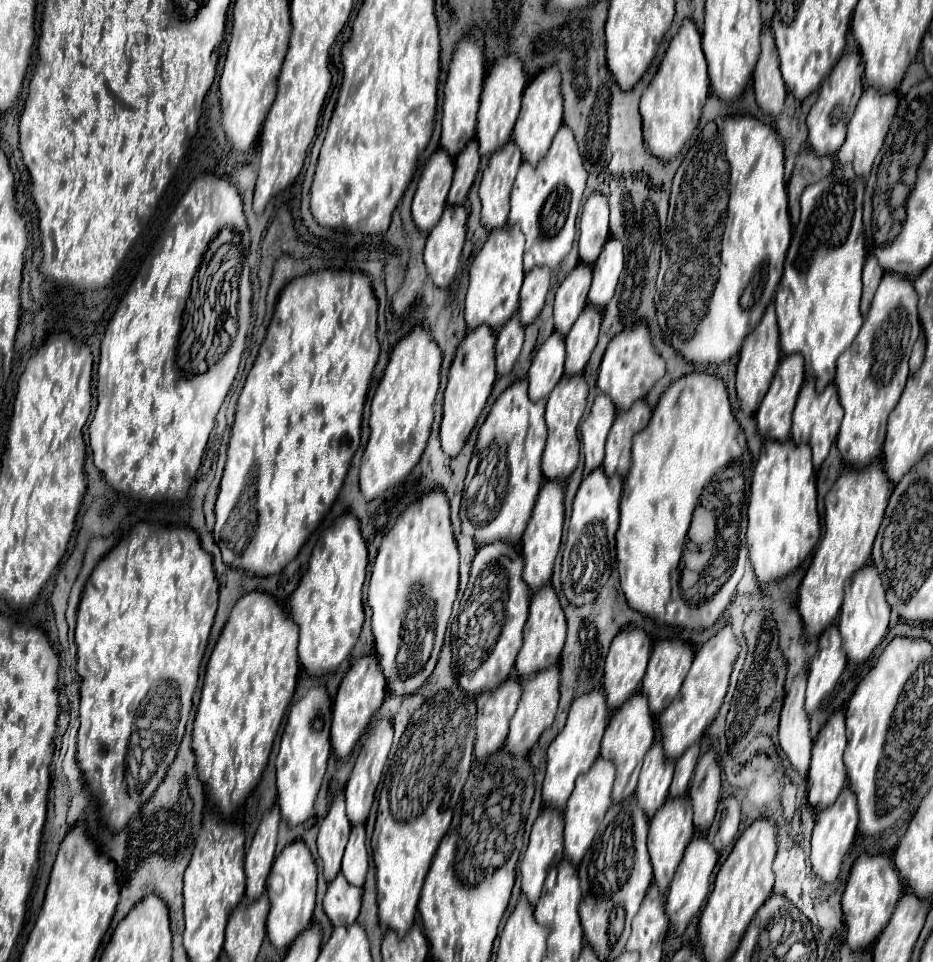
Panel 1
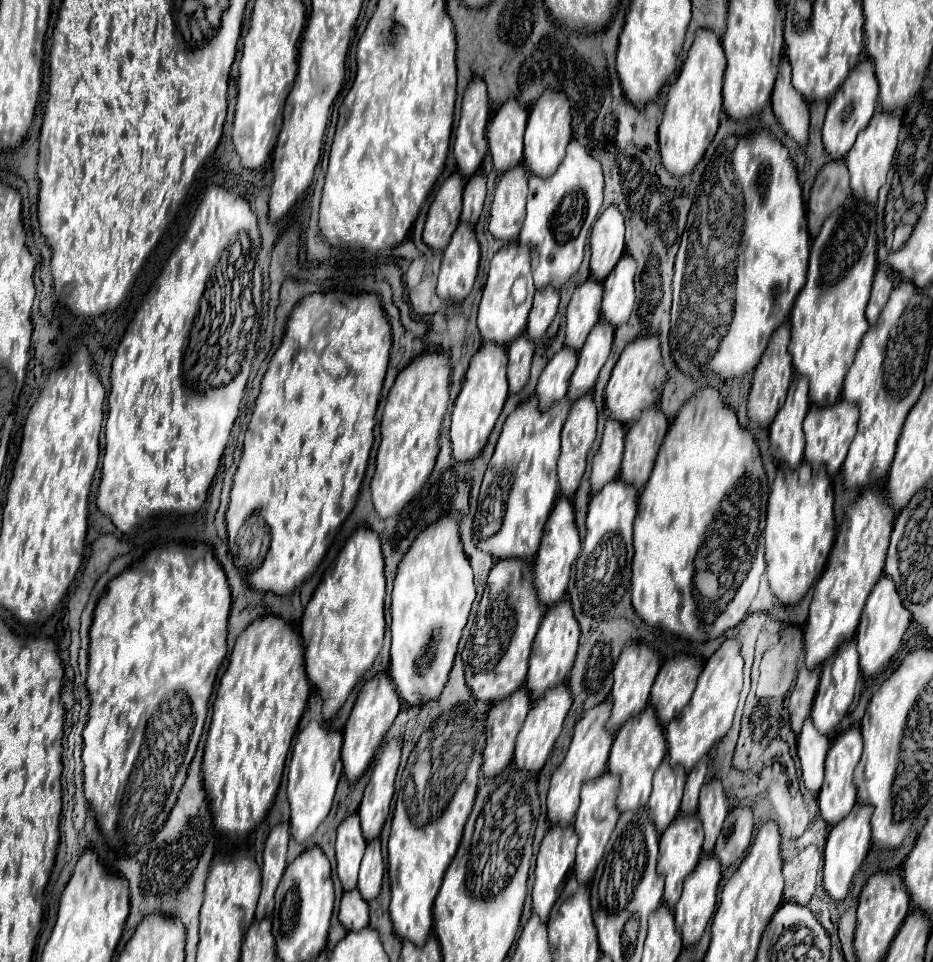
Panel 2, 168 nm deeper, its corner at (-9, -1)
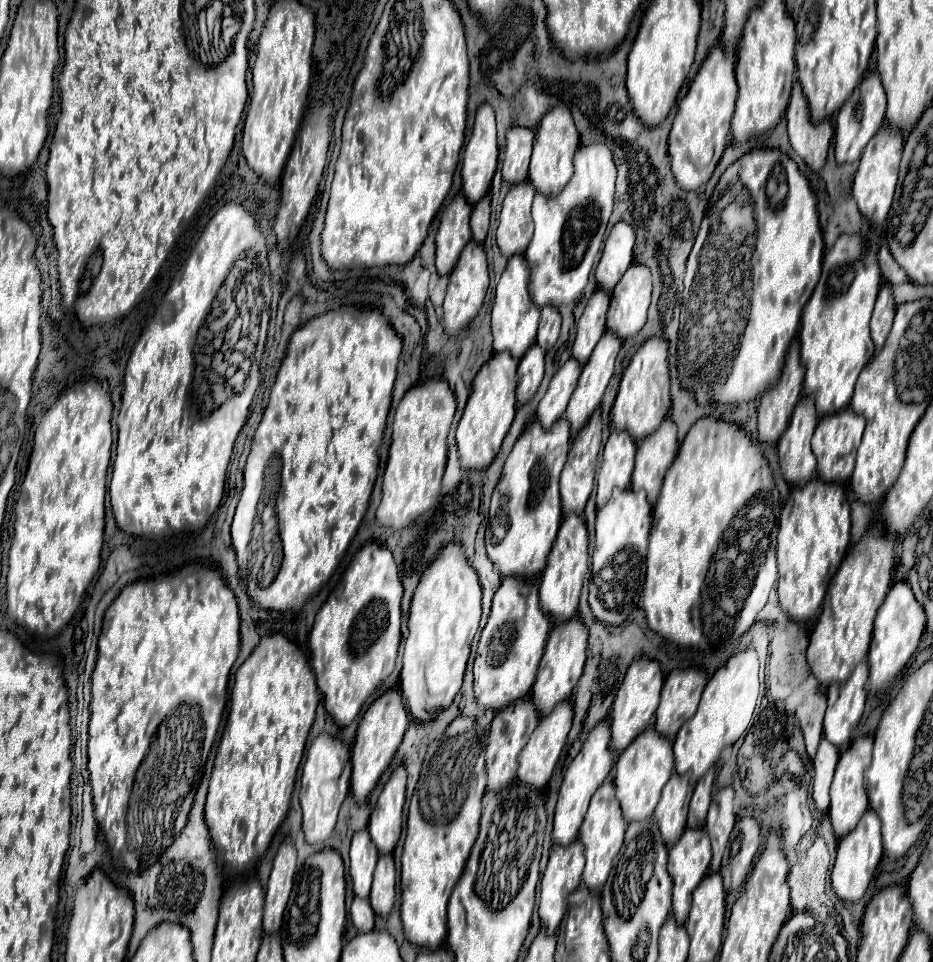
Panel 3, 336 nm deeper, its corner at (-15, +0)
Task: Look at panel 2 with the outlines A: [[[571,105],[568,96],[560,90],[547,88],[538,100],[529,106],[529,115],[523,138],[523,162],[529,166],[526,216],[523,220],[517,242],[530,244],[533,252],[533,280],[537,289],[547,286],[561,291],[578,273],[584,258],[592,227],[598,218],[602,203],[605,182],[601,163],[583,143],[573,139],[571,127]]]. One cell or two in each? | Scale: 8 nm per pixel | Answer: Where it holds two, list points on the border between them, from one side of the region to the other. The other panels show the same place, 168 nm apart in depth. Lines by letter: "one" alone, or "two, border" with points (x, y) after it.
A: two, border (572, 139), (567, 143), (563, 158), (551, 174), (548, 176), (529, 174)

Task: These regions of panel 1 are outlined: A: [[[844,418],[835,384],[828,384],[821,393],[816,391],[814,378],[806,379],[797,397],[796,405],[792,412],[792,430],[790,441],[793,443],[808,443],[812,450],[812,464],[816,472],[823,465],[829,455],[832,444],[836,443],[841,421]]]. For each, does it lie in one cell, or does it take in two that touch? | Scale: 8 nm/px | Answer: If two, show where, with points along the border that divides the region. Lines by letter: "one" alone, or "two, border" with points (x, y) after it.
A: one

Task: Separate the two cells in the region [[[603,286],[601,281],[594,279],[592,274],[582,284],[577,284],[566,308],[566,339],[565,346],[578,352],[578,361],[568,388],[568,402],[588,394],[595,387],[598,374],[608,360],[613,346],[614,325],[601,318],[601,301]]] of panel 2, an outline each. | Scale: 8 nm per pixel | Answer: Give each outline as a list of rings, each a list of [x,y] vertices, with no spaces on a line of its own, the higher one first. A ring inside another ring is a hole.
[[[592,274],[582,284],[577,284],[566,308],[565,346],[580,352],[588,333],[601,319],[603,286]]]
[[[599,319],[588,333],[582,350],[578,352],[578,361],[568,388],[568,402],[588,394],[595,387],[598,374],[608,360],[613,346],[614,325]]]

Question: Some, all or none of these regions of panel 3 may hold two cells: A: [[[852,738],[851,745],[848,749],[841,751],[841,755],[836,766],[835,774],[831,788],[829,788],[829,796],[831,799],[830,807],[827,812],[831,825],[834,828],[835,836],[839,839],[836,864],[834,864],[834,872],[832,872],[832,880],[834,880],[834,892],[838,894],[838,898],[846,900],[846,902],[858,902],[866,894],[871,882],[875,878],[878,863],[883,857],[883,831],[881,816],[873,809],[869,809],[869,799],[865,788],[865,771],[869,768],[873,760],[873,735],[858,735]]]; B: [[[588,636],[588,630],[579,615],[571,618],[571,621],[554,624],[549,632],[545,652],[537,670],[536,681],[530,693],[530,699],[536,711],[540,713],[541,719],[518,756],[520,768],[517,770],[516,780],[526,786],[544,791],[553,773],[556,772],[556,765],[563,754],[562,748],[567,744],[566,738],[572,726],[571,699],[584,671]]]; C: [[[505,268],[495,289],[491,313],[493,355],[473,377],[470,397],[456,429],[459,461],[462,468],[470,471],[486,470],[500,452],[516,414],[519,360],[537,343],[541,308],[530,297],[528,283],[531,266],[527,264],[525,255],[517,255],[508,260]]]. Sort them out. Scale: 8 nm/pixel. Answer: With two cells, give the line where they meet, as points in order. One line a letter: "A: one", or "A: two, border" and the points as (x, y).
A: two, border (868, 808), (855, 827), (839, 839)
B: two, border (570, 700), (561, 701), (546, 716), (541, 717)
C: two, border (493, 353), (508, 352), (518, 361)

